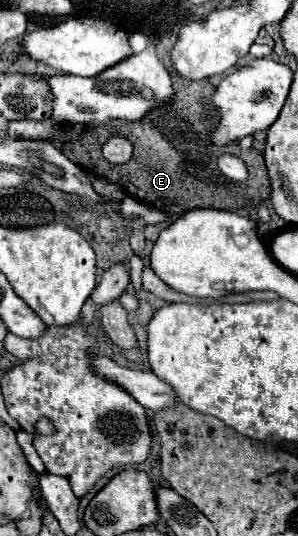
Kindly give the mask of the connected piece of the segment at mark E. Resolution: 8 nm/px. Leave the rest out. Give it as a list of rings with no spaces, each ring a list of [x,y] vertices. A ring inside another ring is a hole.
[[[172,75],[174,83],[174,97],[160,105],[160,109],[152,109],[142,121],[128,123],[128,121],[108,121],[100,125],[100,131],[86,131],[86,125],[70,125],[64,123],[60,137],[52,137],[52,145],[58,147],[72,163],[76,163],[86,173],[90,171],[96,177],[110,179],[112,183],[120,185],[126,195],[134,197],[136,201],[154,207],[158,211],[166,211],[178,215],[188,209],[196,207],[212,207],[212,209],[226,209],[234,211],[238,207],[256,205],[264,201],[270,193],[268,173],[264,171],[264,159],[256,149],[242,151],[238,143],[230,143],[226,147],[214,147],[208,141],[208,127],[202,123],[200,101],[214,93],[214,87],[208,79],[204,81],[188,81],[182,77]],[[120,133],[130,139],[134,147],[132,161],[124,165],[102,163],[102,143],[108,135]],[[222,153],[230,153],[240,157],[248,165],[248,179],[246,183],[236,183],[222,175],[216,161]],[[266,181],[266,189],[264,189]]]

